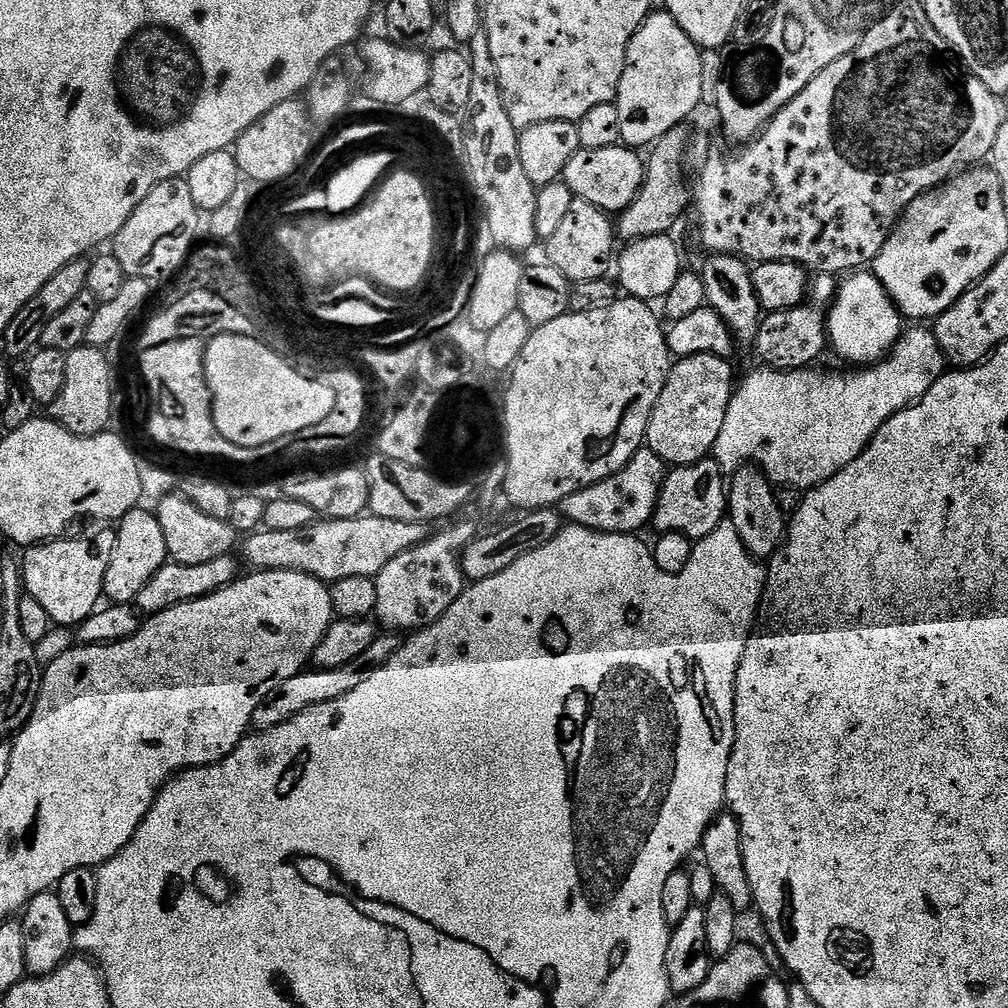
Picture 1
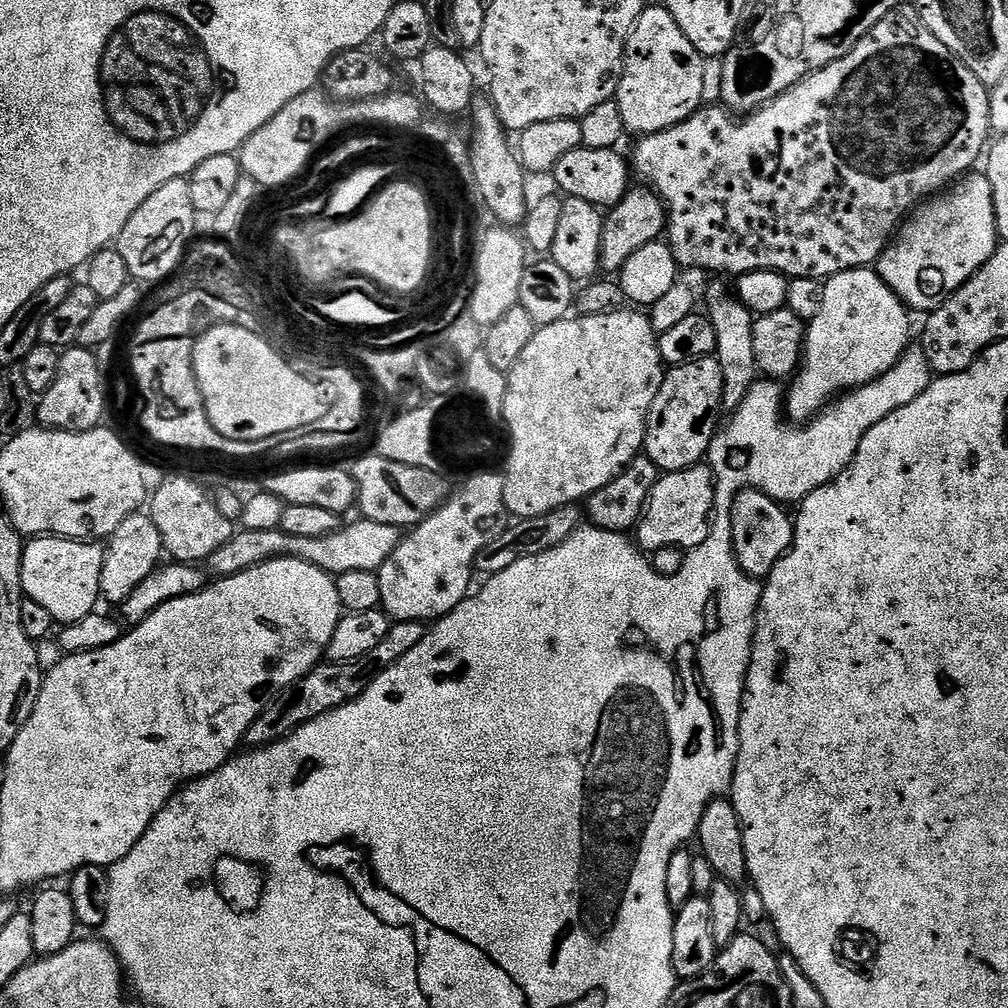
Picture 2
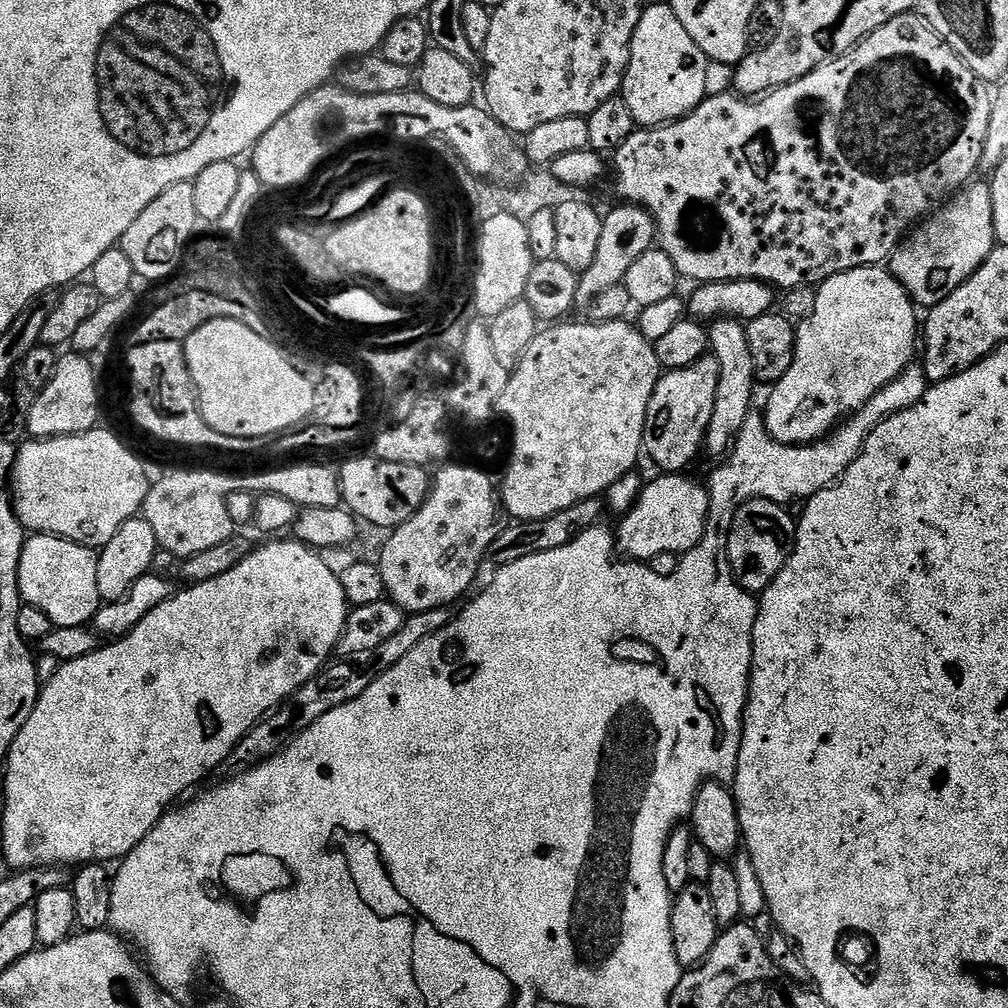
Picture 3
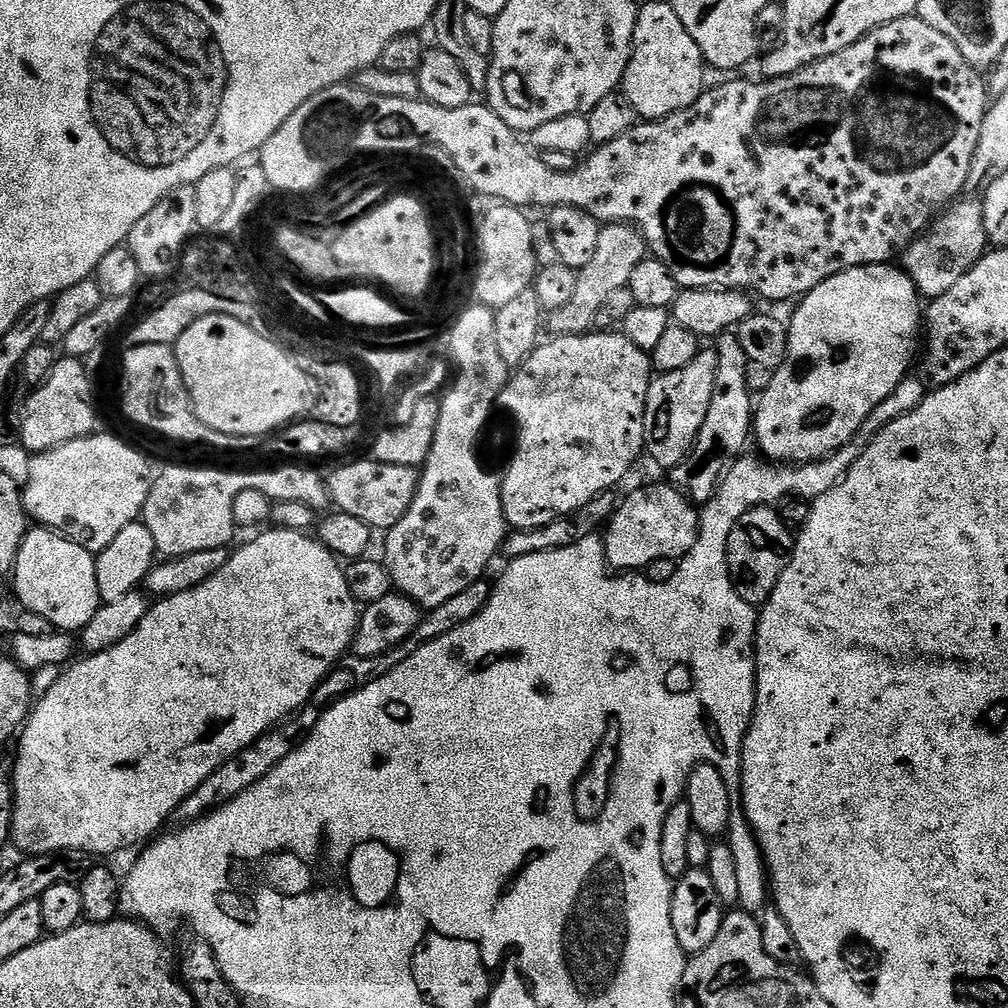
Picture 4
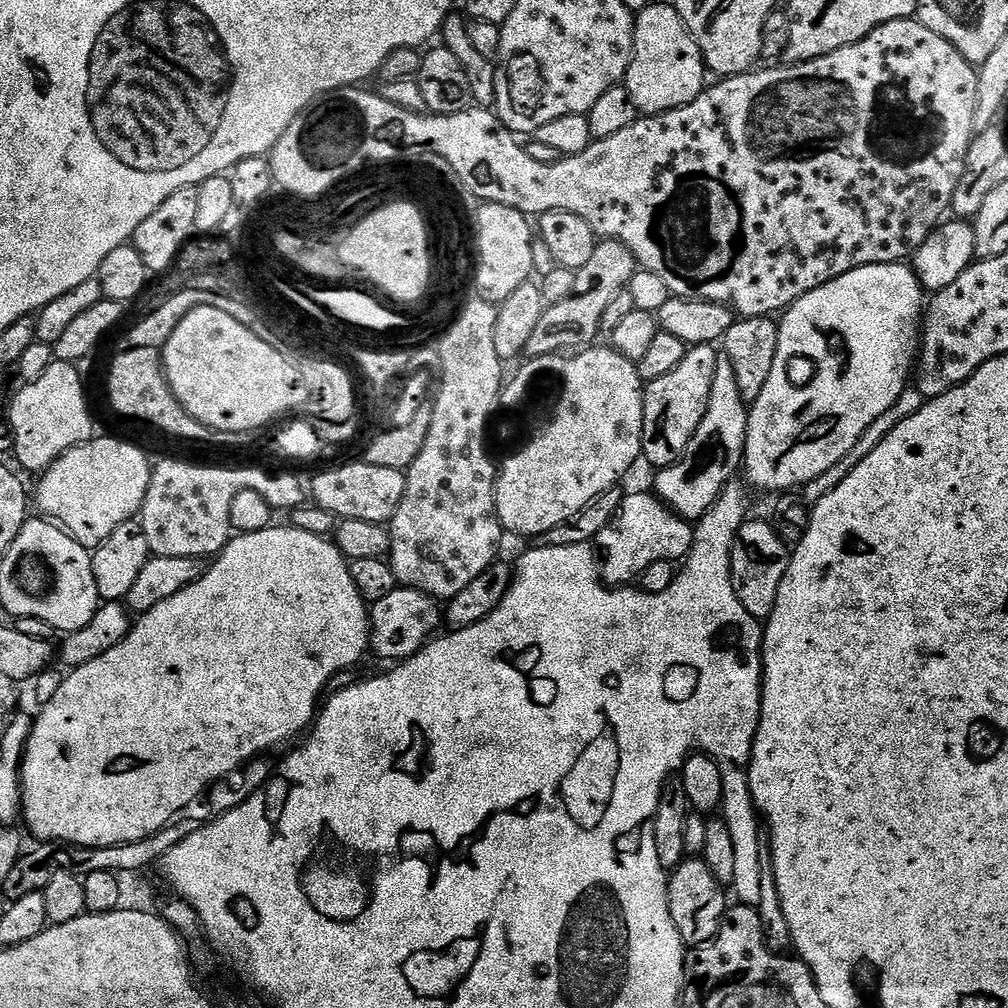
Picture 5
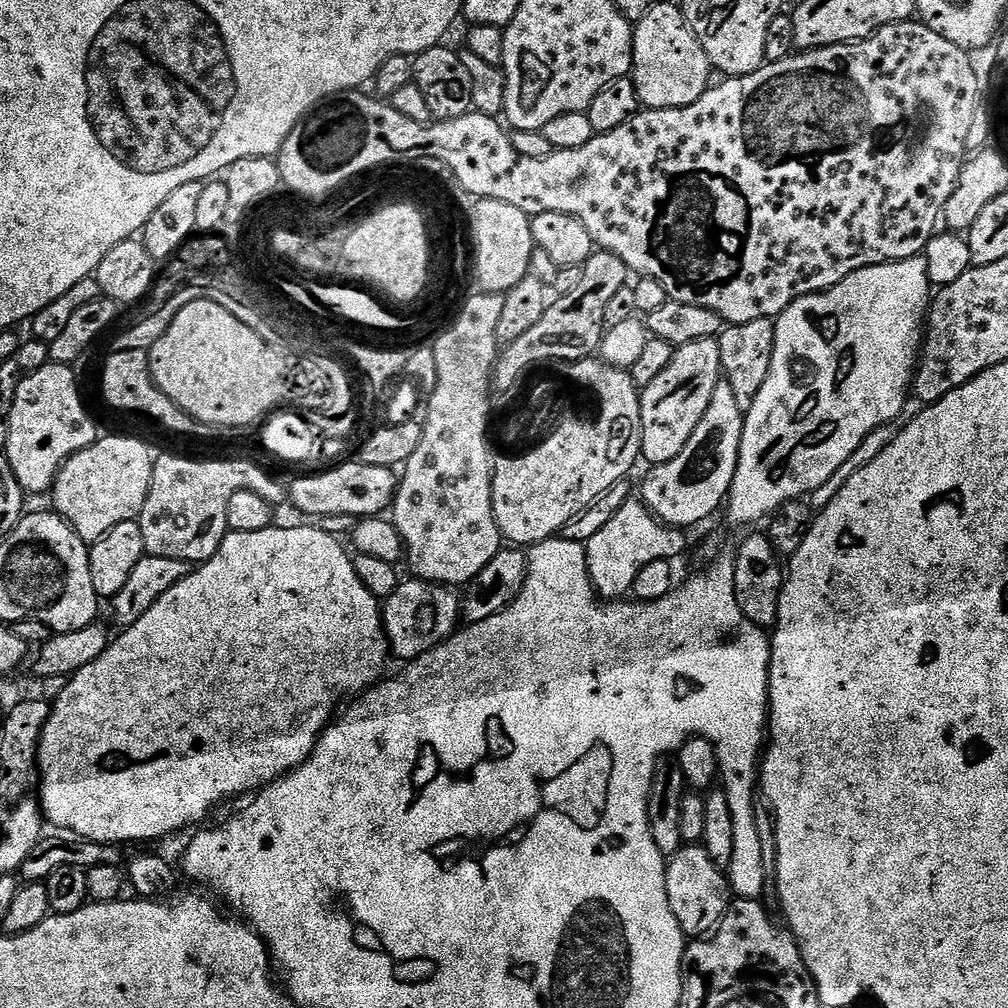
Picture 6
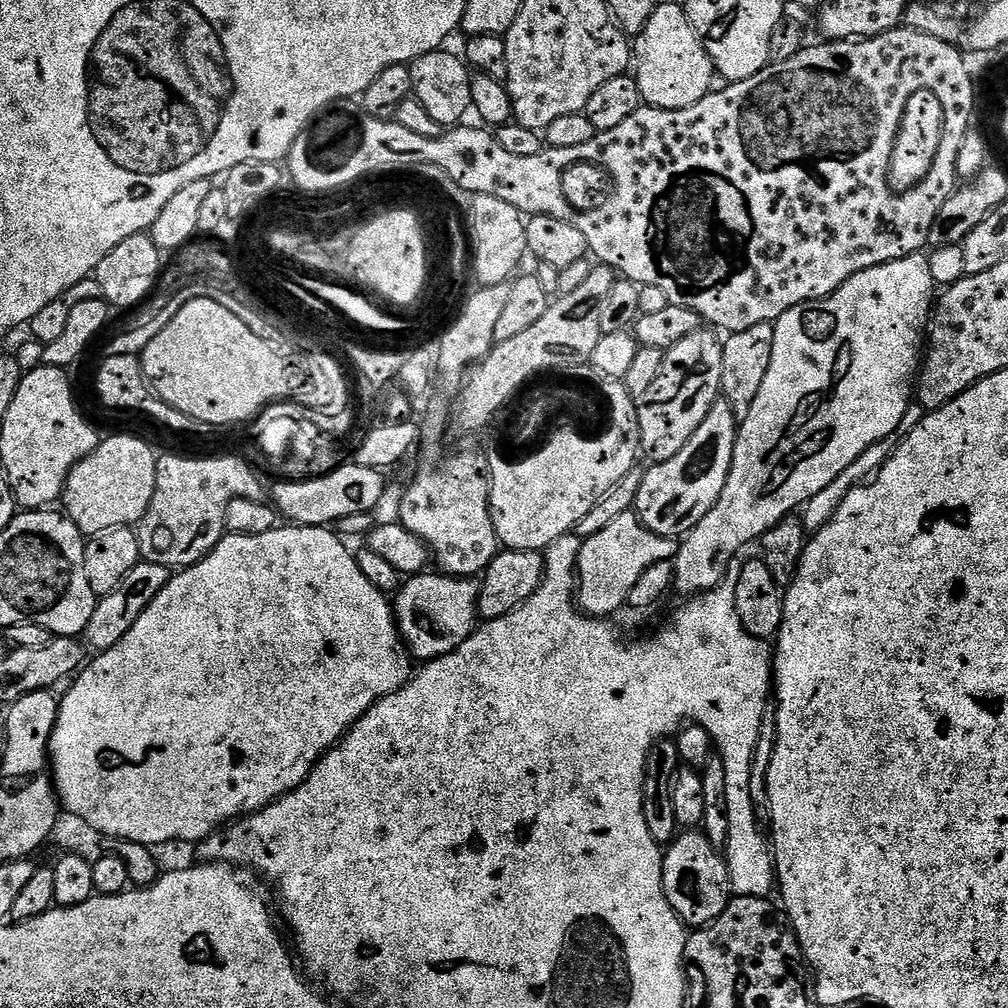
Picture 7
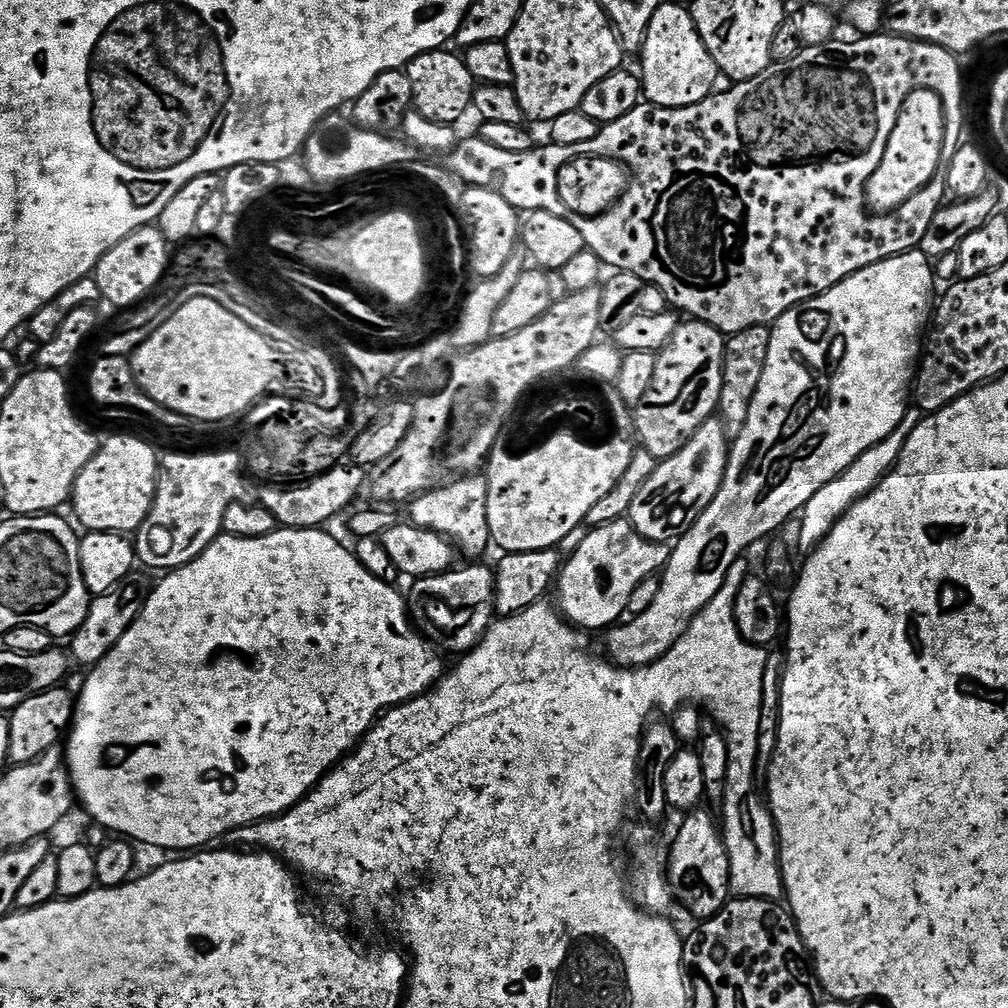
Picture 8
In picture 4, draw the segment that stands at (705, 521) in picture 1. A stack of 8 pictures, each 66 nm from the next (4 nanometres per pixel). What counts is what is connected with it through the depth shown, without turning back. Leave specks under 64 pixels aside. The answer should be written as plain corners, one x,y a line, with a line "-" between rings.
665,484
636,488
617,503
602,536
604,555
613,569
644,570
650,562
679,561
697,547
700,535
697,505
679,487

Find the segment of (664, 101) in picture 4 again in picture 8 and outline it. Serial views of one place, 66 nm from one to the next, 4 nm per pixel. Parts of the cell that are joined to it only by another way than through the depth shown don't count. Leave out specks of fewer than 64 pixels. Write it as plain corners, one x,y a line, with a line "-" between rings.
661,3
654,18
650,18
650,30
640,58
638,72
642,77
643,99
660,108
694,106
694,102
702,102
717,87
716,63
710,50
706,50
706,42
702,42
692,13
685,5
683,8
680,4

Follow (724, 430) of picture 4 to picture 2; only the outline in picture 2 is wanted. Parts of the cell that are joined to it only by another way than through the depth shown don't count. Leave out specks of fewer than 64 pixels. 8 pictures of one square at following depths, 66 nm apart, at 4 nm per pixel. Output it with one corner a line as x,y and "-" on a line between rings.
712,284
708,288
708,321
714,326
716,339
716,361
722,366
722,402
723,411
731,414
746,398
746,394
758,382
756,363
754,362
754,314
724,284

